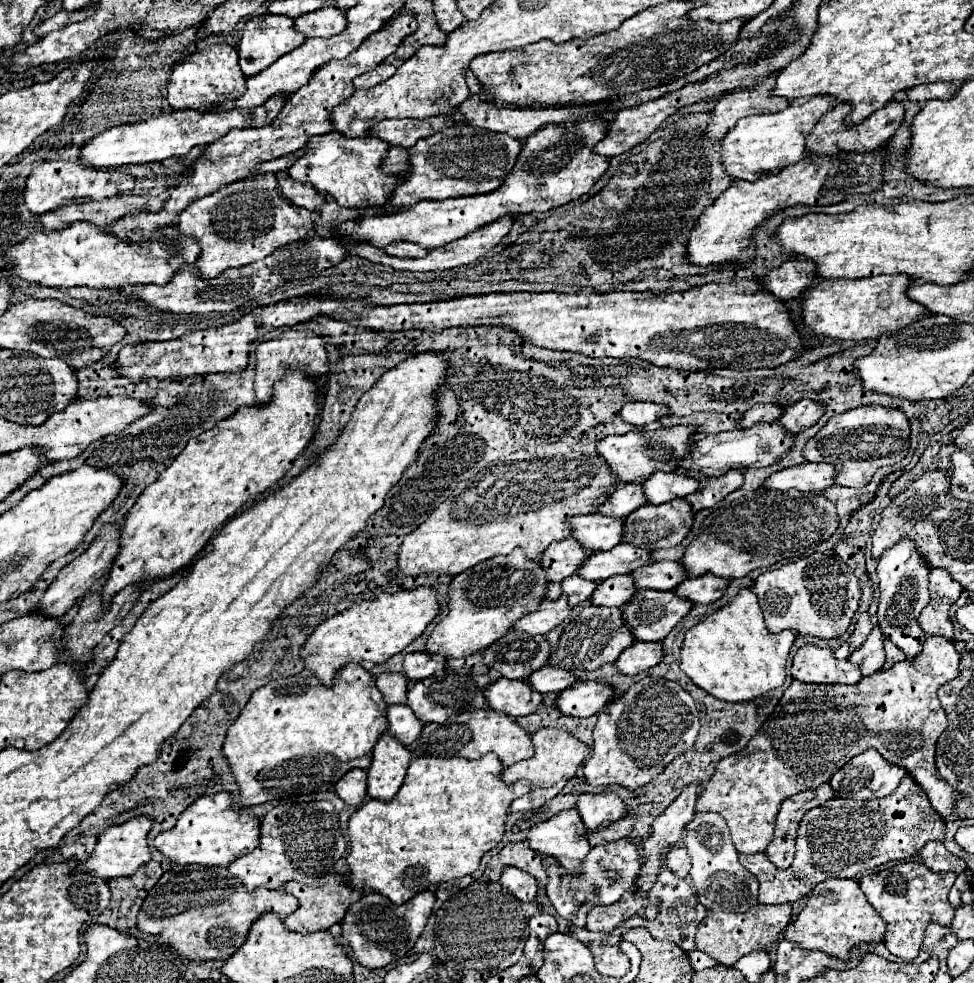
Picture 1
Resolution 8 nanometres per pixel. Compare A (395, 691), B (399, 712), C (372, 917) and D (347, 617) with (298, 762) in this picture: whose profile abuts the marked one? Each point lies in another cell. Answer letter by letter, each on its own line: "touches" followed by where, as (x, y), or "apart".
A: touches (379, 691)
B: touches (386, 718)
C: apart
D: touches (336, 672)

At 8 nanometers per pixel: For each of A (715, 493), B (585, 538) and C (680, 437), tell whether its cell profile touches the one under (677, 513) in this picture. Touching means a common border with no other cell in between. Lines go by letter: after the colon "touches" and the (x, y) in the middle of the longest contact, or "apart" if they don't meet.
A: touches (689, 505)
B: touches (622, 530)
C: apart

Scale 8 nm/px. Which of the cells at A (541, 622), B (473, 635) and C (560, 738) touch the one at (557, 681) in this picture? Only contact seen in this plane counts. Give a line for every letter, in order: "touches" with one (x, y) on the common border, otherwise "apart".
A: apart
B: apart
C: apart

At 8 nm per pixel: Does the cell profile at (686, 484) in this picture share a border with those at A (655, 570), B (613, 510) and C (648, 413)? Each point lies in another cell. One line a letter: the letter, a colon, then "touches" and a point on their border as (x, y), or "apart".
A: apart
B: touches (643, 493)
C: apart

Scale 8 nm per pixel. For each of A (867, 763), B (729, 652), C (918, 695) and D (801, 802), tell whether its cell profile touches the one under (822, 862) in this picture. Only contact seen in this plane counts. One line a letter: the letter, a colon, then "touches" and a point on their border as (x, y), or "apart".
A: touches (873, 798)
B: apart
C: touches (927, 797)
D: touches (795, 838)

